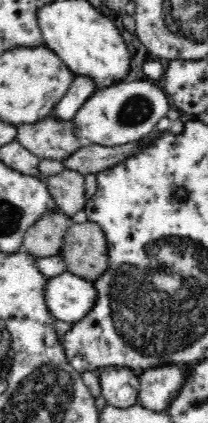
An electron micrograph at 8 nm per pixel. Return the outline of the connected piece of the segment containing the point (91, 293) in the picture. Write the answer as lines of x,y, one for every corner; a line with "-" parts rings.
69,271
48,278
45,284
45,301
49,313
57,319
75,323
87,316
97,300
97,289
92,281

